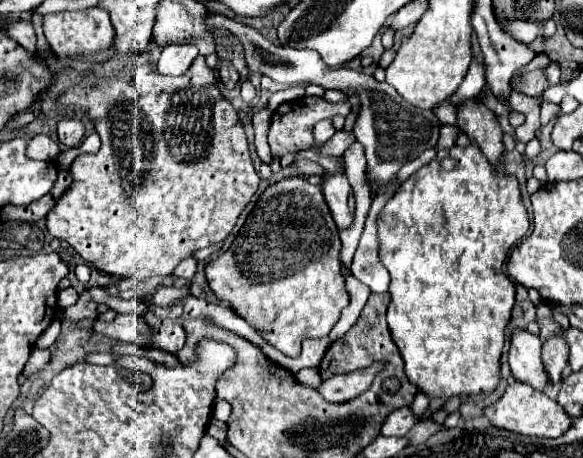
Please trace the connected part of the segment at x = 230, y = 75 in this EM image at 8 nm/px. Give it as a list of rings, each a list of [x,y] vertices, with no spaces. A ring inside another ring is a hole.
[[[221,60],[221,64],[217,68],[219,68],[219,78],[225,84],[225,88],[233,90],[235,84],[237,84],[237,80],[239,80],[239,74],[237,74],[235,66],[229,60]]]

